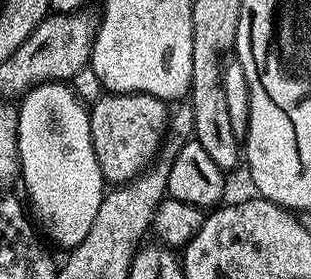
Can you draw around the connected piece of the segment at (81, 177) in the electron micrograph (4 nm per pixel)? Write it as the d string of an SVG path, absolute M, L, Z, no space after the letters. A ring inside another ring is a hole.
M64 82L41 83L25 92L17 107L17 116L21 161L19 179L22 184L25 182L32 218L42 234L59 246L64 249L77 247L79 241L87 237L95 213L99 213L103 194L103 180L97 168L86 104L75 96L72 86Z

